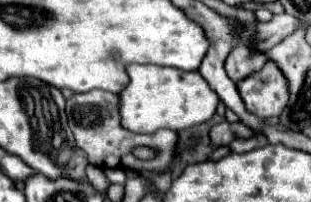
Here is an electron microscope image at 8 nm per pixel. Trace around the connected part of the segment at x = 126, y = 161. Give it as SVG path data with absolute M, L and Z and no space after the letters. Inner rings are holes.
M95 90L87 94L75 94L67 100L67 118L69 128L75 136L77 146L89 156L89 164L97 168L131 168L131 170L147 170L147 172L163 172L175 152L177 134L171 130L159 130L153 134L133 134L125 128L119 128L119 100L115 100L115 94ZM147 146L157 150L157 156L151 160L139 160L133 156L133 148Z

